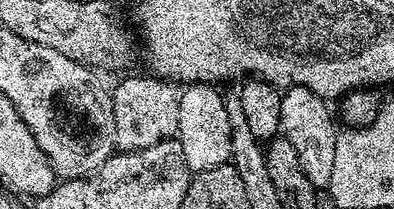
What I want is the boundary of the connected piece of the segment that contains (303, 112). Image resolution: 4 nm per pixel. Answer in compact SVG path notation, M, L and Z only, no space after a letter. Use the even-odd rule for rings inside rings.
M298 85L288 86L282 92L279 103L281 133L295 147L295 155L299 155L299 167L303 167L303 175L311 179L313 188L318 191L328 186L331 170L335 167L335 143L339 129L338 126L333 126L333 113L329 110L329 105L326 98Z

